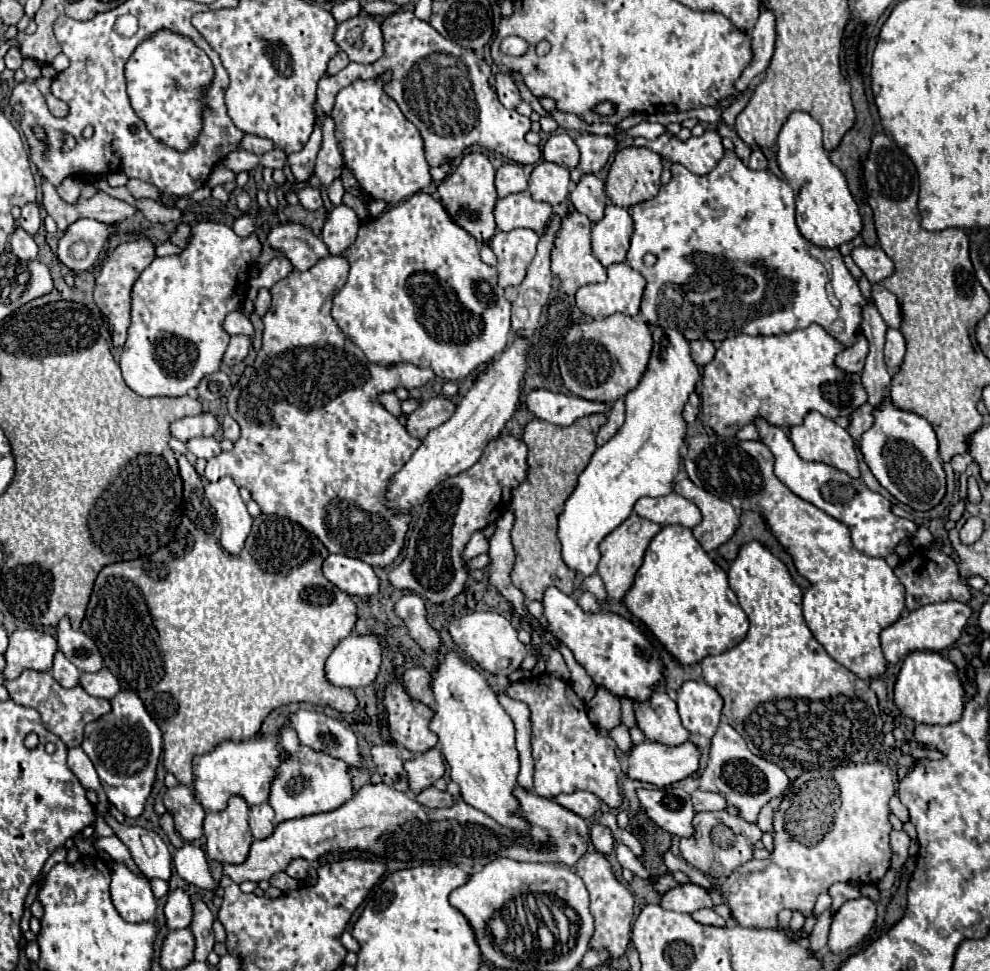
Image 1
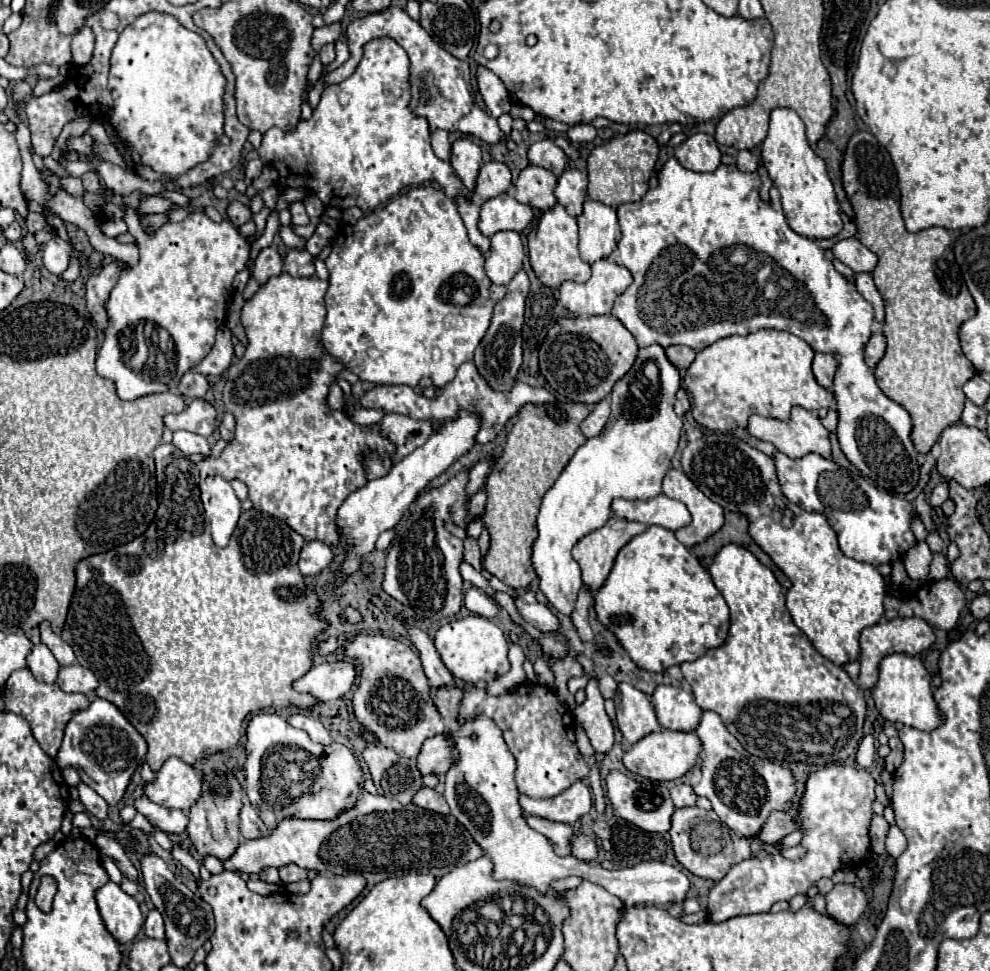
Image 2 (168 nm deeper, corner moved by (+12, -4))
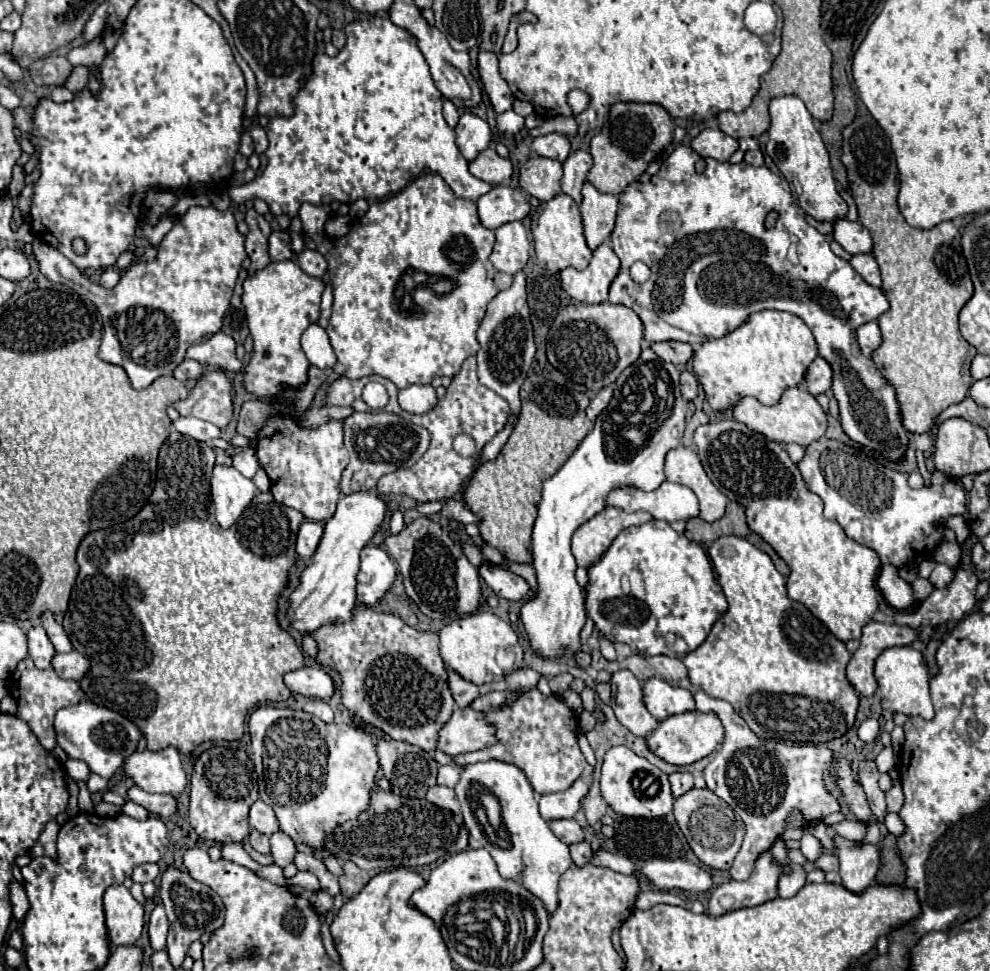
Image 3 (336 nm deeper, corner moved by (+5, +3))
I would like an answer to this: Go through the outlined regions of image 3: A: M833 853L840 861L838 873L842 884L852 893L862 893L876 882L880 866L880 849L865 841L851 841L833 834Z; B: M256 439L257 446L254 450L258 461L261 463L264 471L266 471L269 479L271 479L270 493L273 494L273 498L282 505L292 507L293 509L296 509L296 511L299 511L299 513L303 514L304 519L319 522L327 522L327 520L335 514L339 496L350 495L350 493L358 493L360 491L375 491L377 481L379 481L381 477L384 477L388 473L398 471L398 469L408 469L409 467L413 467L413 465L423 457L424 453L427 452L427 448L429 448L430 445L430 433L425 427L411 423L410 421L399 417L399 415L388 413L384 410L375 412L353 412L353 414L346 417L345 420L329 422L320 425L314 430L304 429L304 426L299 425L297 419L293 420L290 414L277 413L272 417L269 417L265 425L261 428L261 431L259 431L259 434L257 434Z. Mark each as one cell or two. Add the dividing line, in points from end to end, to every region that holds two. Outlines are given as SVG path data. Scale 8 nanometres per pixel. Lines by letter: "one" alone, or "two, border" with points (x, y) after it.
A: one
B: two, border (343, 420), (342, 441), (347, 451), (348, 462), (338, 484), (342, 494)

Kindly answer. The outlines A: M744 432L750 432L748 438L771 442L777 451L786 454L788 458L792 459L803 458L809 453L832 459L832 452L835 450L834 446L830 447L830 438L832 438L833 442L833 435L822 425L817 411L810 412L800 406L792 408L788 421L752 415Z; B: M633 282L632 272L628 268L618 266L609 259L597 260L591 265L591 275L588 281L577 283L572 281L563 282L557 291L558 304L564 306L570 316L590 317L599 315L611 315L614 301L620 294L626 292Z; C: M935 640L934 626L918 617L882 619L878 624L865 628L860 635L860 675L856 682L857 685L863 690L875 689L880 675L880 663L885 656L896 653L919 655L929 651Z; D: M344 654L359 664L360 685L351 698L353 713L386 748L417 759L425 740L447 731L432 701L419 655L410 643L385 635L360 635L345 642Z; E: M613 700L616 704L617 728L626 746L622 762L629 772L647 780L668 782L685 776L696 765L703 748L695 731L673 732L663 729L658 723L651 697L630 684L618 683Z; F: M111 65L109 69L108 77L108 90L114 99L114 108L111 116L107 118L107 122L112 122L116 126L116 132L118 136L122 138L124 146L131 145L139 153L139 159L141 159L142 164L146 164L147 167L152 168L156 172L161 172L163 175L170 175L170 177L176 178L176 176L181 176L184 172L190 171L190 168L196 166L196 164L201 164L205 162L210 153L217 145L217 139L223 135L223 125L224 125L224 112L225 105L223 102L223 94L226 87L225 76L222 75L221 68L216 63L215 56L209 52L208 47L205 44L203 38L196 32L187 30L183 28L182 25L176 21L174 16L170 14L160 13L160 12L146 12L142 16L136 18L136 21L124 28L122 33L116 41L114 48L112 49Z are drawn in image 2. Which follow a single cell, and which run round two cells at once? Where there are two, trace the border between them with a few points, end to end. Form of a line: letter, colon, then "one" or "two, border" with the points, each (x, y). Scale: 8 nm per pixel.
A: one
B: one
C: one
D: one
E: two, border (663, 729), (651, 731), (626, 747)
F: one

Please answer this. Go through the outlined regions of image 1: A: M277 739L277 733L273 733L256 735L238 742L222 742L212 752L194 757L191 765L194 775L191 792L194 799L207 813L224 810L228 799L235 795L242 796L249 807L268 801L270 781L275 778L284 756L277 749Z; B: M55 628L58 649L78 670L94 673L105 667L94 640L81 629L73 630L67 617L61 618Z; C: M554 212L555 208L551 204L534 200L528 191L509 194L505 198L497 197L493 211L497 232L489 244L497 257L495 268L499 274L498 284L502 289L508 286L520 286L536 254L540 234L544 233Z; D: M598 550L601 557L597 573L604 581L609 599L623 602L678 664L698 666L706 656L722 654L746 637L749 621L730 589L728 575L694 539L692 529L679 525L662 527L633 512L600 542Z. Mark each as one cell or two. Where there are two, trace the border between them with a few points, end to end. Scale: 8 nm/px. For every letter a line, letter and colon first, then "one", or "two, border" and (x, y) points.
A: one
B: one
C: two, border (497, 231), (508, 231), (517, 227), (523, 227), (533, 229), (539, 234)
D: two, border (662, 527), (647, 544), (641, 564), (634, 573), (633, 582), (621, 600)

